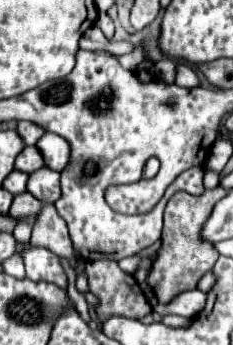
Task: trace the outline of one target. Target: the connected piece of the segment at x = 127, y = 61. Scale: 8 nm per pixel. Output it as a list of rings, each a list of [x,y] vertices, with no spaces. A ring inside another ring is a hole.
[[[139,44],[135,51],[127,55],[117,56],[117,59],[123,68],[135,71],[137,66],[144,60],[143,45]]]

